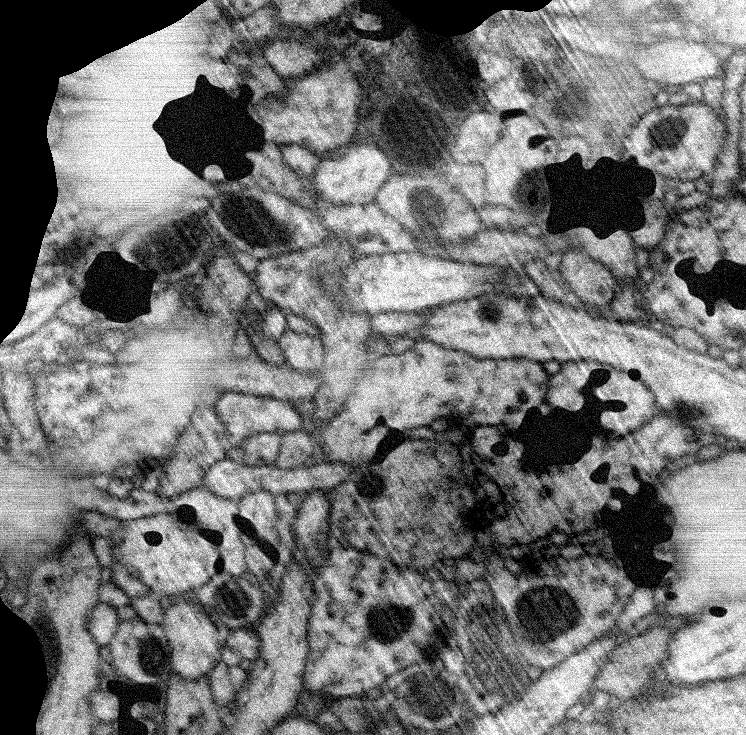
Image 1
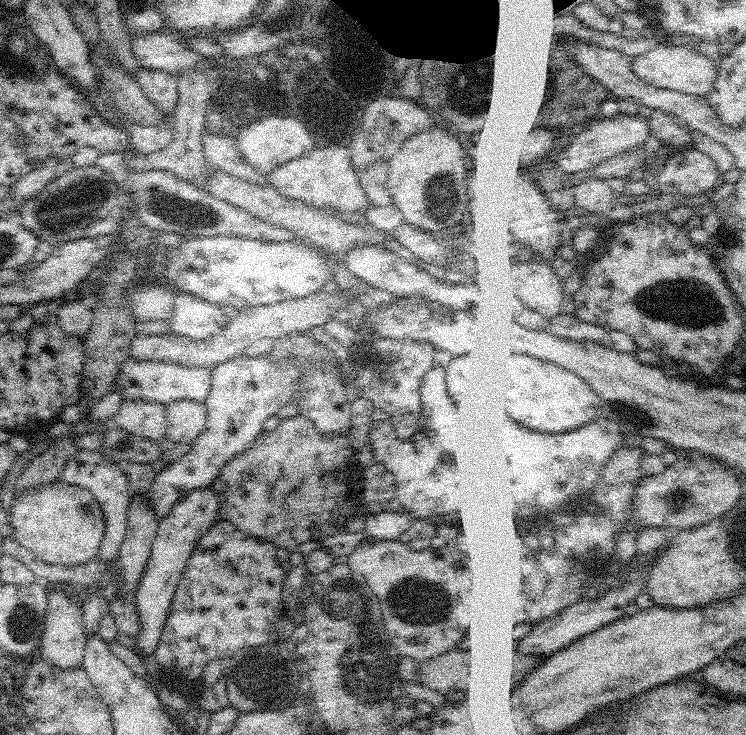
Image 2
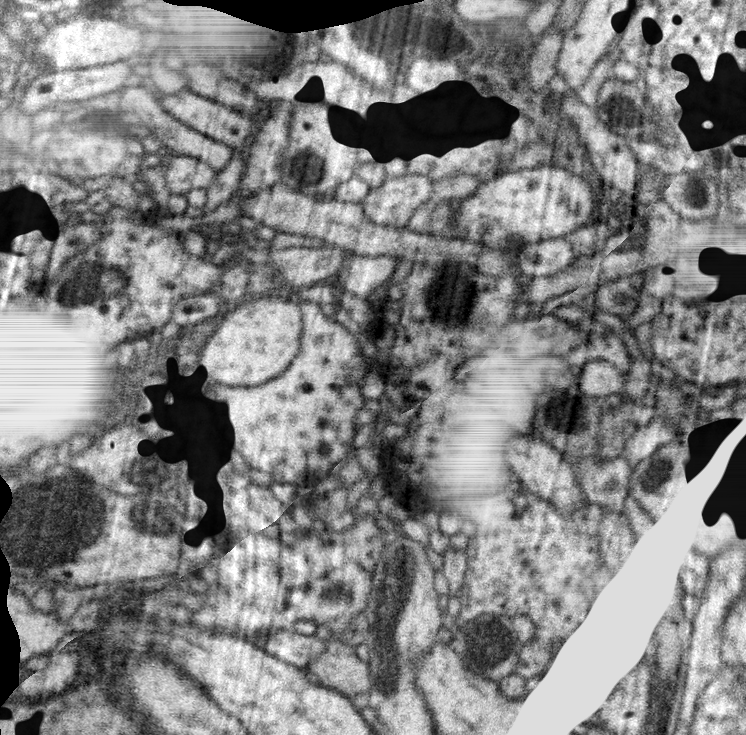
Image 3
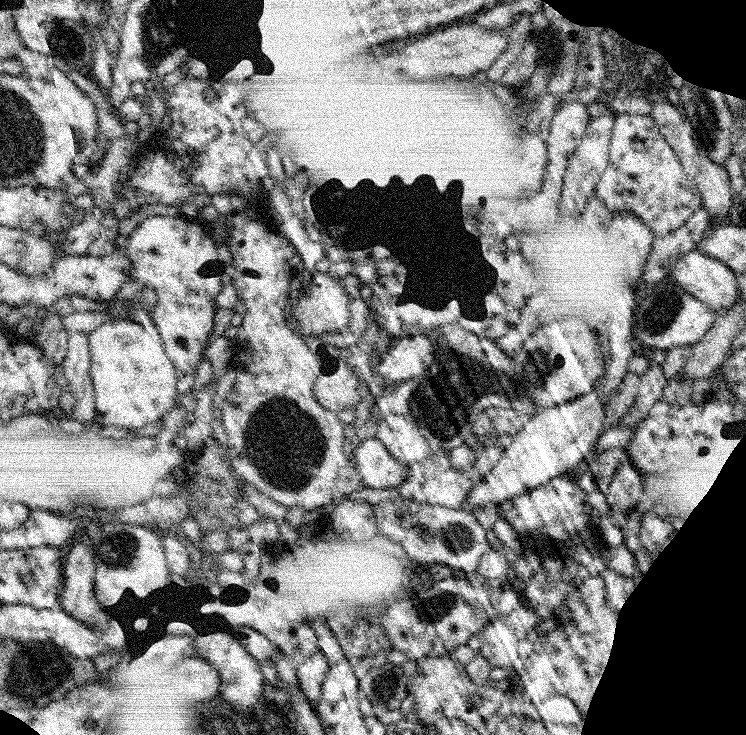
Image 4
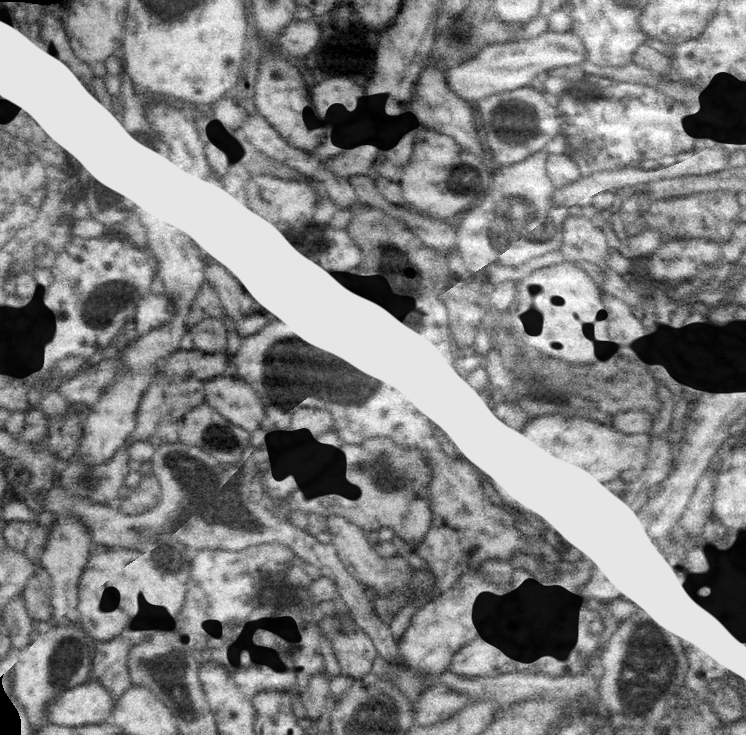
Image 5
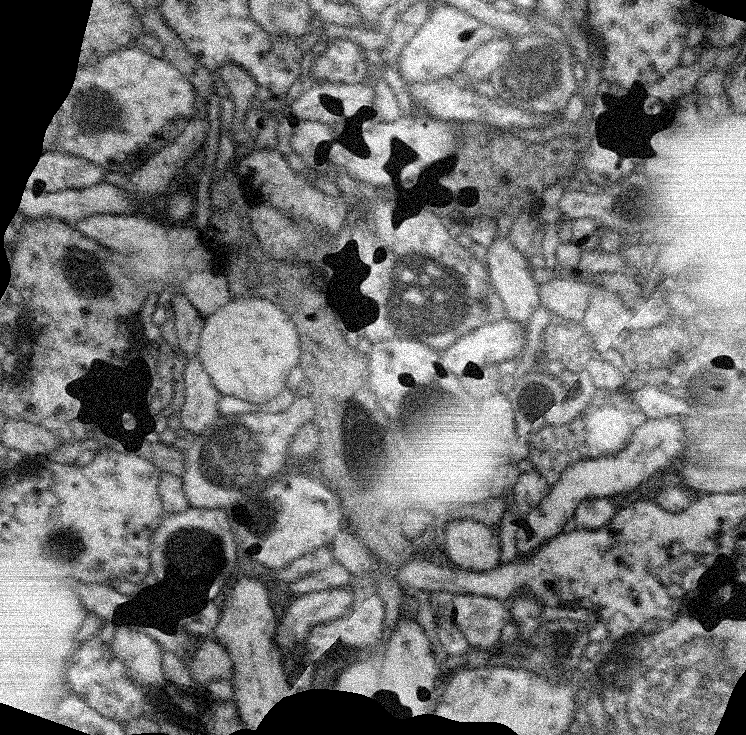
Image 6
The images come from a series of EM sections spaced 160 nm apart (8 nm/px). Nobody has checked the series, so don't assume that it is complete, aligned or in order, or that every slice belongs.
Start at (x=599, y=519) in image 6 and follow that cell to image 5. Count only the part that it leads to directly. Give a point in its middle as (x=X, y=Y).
(x=151, y=313)

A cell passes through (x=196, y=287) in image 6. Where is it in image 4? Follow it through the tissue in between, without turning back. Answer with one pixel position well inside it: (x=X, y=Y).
(x=76, y=364)

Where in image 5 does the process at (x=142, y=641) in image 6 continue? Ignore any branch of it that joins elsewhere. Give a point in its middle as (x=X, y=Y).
(x=517, y=0)

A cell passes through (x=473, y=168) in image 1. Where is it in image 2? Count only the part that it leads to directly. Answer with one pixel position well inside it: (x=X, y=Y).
(x=375, y=181)

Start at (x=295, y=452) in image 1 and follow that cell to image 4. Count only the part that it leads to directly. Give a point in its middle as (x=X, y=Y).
(x=403, y=442)

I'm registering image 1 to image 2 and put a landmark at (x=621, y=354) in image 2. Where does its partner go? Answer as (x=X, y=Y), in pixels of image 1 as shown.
(x=682, y=347)

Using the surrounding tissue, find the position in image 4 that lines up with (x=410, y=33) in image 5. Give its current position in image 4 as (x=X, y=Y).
(x=82, y=707)

